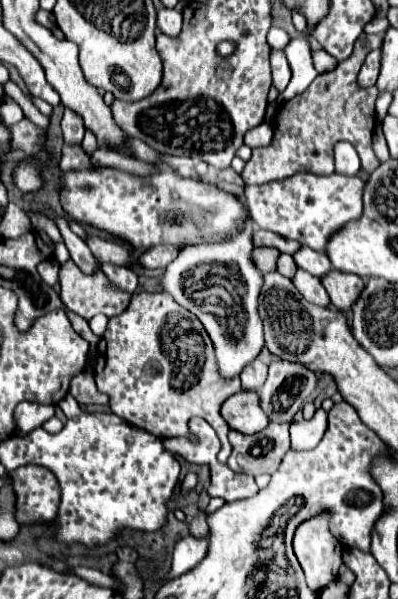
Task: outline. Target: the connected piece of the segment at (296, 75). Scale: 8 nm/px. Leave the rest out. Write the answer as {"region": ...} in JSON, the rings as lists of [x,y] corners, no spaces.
{"region":[[[309,38],[292,39],[284,49],[291,66],[291,82],[285,88],[283,94],[279,94],[279,104],[291,100],[293,96],[301,94],[317,76],[317,70],[313,68],[313,58],[311,58],[311,46]]]}

